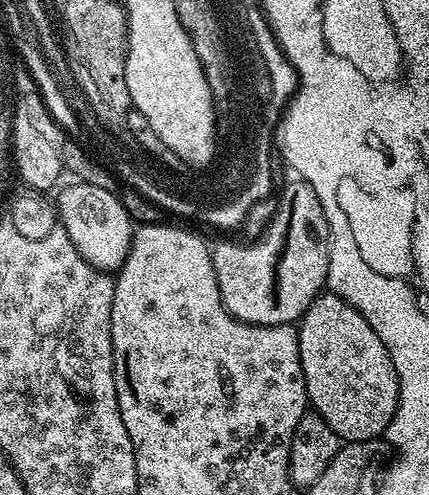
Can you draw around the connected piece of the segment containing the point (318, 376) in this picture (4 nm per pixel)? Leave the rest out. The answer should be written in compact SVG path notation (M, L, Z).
M330 291L311 302L297 328L298 353L312 410L344 442L380 438L399 402L396 368L380 336L354 305Z

